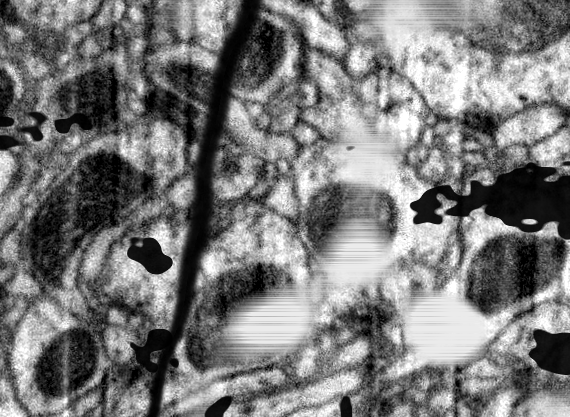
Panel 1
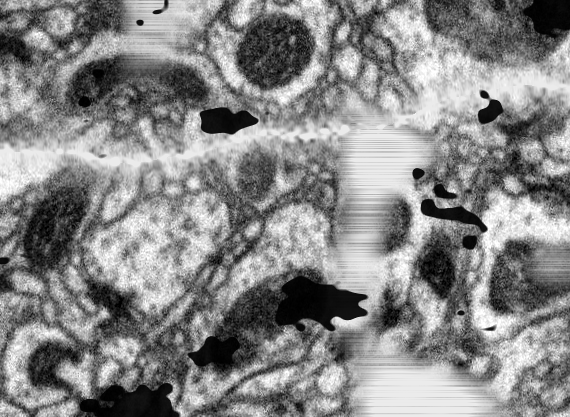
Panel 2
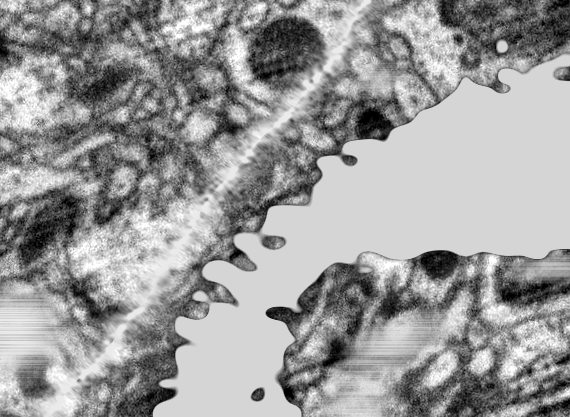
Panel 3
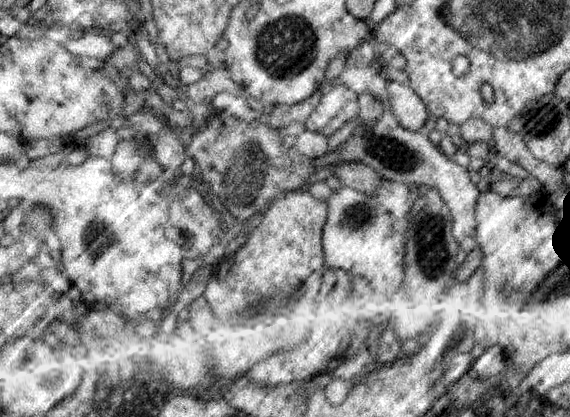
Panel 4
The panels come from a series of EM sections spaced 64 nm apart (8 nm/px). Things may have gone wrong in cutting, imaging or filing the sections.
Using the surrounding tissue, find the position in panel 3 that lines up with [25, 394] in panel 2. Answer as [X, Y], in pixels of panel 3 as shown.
[15, 401]

